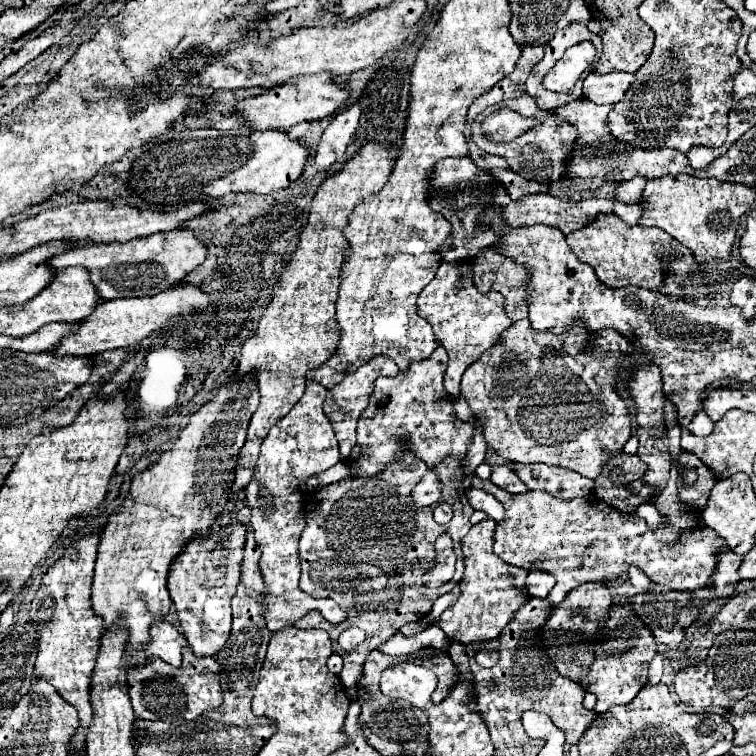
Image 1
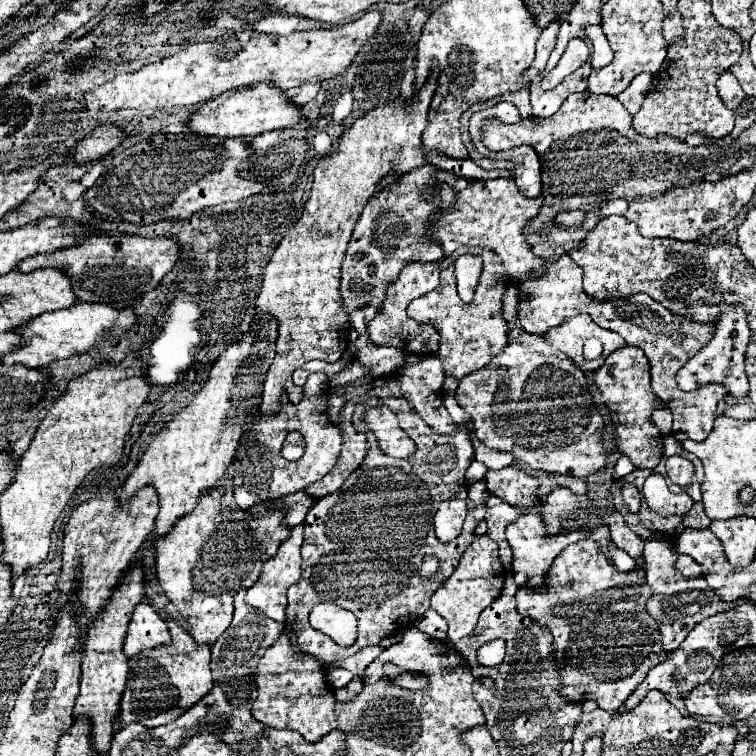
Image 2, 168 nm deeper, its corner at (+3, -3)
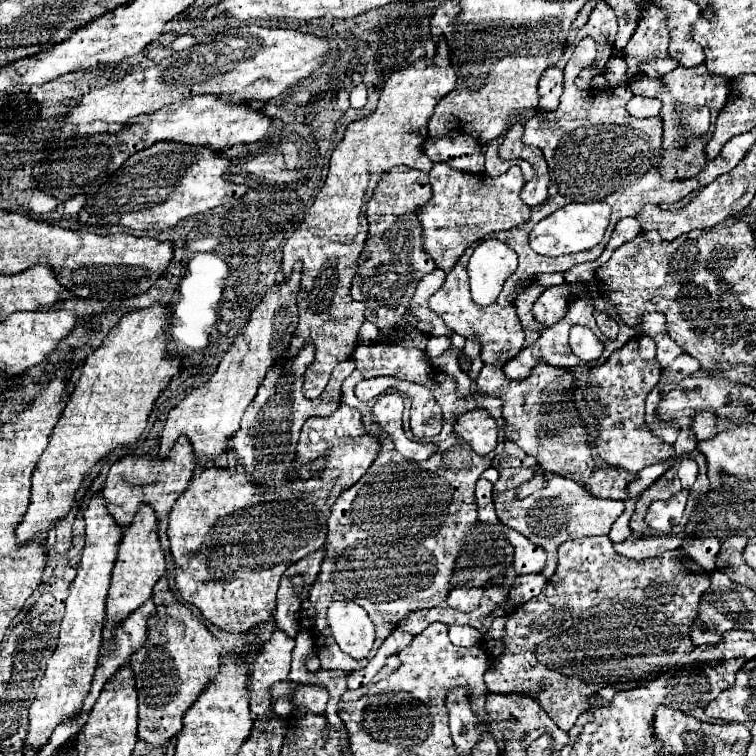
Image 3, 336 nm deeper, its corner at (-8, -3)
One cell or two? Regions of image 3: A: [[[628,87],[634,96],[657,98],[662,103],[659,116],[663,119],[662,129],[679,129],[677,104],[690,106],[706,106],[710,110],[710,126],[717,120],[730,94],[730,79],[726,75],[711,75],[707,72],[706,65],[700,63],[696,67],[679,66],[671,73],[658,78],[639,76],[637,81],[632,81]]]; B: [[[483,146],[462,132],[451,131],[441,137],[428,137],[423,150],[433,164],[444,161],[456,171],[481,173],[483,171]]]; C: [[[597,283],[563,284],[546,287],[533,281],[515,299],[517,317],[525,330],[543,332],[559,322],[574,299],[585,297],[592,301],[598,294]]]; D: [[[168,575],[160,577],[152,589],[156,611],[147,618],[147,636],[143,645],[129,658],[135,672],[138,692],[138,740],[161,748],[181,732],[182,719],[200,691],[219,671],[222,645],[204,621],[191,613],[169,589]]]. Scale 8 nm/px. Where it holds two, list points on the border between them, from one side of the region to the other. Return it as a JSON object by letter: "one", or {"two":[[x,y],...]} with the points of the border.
{"A":"one","B":"one","C":{"two":[[546,287],[532,306],[534,318],[546,326]]},"D":"one"}

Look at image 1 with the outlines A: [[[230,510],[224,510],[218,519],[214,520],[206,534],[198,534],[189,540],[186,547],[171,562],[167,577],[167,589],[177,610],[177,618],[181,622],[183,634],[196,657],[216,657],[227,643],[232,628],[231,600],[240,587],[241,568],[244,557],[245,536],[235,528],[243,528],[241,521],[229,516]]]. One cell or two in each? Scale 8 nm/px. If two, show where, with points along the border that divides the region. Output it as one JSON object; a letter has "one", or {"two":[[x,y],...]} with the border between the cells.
{"A":"one"}

